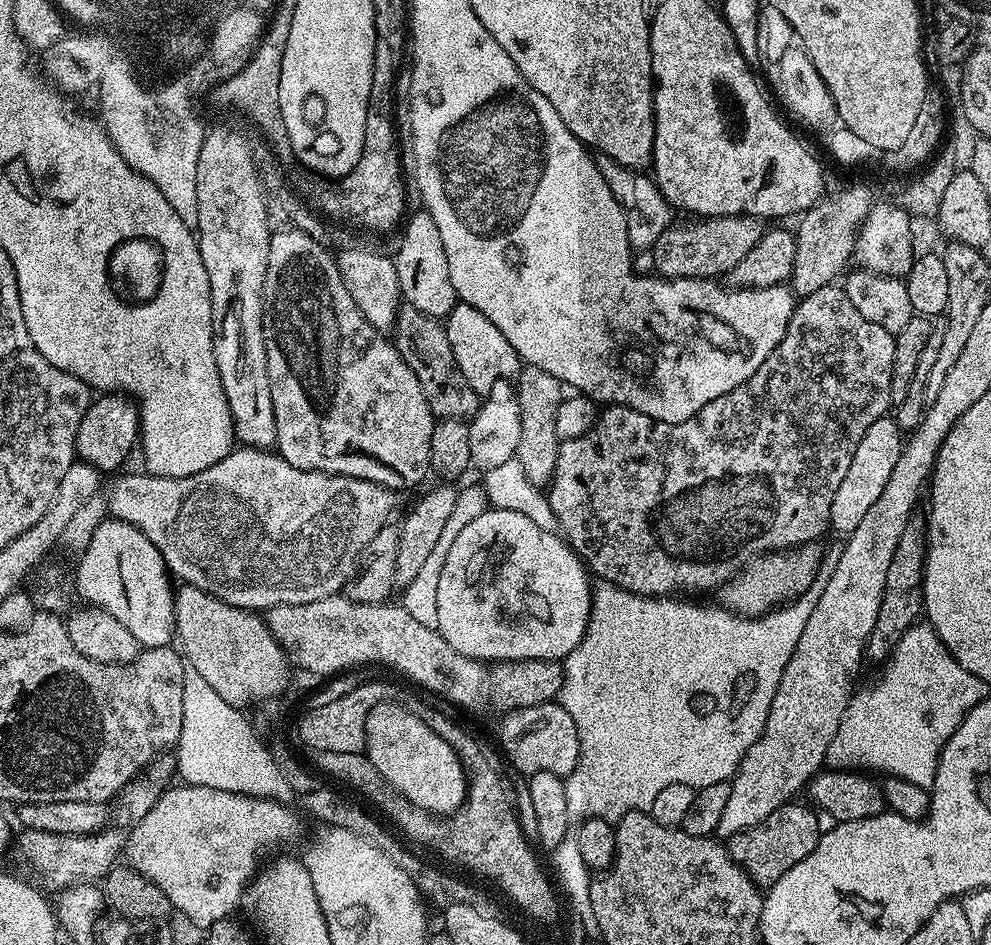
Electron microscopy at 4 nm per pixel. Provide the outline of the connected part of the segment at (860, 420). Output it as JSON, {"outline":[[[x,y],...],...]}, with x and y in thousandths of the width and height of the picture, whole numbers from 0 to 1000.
{"outline":[[[838,299],[829,303],[829,307],[821,307],[821,311],[806,314],[789,362],[785,362],[785,366],[777,370],[777,379],[773,379],[773,383],[769,383],[769,387],[765,387],[765,392],[761,392],[757,400],[753,400],[753,404],[729,417],[729,421],[712,425],[708,434],[692,442],[692,447],[668,447],[639,432],[630,432],[627,428],[610,431],[602,439],[601,448],[595,456],[587,459],[587,463],[568,467],[563,476],[563,489],[552,513],[551,526],[555,540],[561,545],[564,566],[573,572],[598,611],[605,610],[601,612],[631,622],[633,626],[663,633],[686,629],[682,626],[714,626],[717,622],[726,623],[760,590],[786,586],[797,580],[806,580],[808,576],[826,572],[826,567],[836,559],[836,549],[841,549],[842,523],[846,523],[846,514],[850,514],[850,506],[854,506],[854,497],[858,497],[858,489],[862,485],[862,476],[866,476],[866,468],[870,468],[870,459],[874,459],[874,455],[878,455],[878,451],[882,451],[886,442],[897,439],[901,431],[898,396],[902,387],[903,361],[901,352],[890,349],[890,345],[885,345],[883,341],[866,332],[865,326],[858,321],[858,315],[854,315],[851,304]]]}

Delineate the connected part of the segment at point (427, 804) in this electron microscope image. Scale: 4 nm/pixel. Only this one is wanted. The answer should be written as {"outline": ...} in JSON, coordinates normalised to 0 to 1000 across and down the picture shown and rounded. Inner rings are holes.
{"outline":[[[399,743],[377,747],[369,760],[369,799],[381,817],[398,834],[443,865],[463,858],[472,844],[472,822],[464,810],[464,799],[438,775],[427,757],[419,758]]]}

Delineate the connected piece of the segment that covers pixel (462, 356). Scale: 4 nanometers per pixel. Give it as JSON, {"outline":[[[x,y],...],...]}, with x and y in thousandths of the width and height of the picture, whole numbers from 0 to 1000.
{"outline":[[[461,320],[454,328],[454,332],[447,340],[450,349],[450,358],[454,358],[454,370],[458,370],[458,383],[462,383],[462,392],[470,404],[486,421],[491,420],[492,415],[501,404],[516,403],[524,395],[527,388],[525,376],[511,362],[507,349],[486,332],[486,328],[478,328],[478,324]]]}

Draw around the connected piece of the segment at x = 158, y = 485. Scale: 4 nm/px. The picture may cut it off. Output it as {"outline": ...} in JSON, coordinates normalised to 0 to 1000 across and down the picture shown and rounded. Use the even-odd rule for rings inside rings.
{"outline":[[[249,472],[235,473],[228,485],[216,489],[216,493],[212,493],[195,504],[172,506],[171,504],[154,504],[146,502],[144,498],[141,499],[131,499],[127,504],[118,503],[113,506],[115,508],[111,509],[110,512],[108,509],[107,520],[110,523],[112,545],[116,549],[126,550],[128,554],[134,554],[140,563],[147,565],[147,569],[151,569],[151,574],[155,574],[159,586],[163,586],[171,606],[179,615],[182,613],[183,619],[191,618],[200,624],[208,624],[208,629],[212,629],[232,641],[251,646],[269,646],[282,639],[321,637],[321,633],[340,630],[359,608],[361,594],[369,582],[369,578],[377,569],[377,565],[381,565],[381,561],[388,559],[397,549],[396,541],[403,535],[405,525],[405,522],[399,516],[391,516],[365,506],[338,504],[332,499],[301,497],[297,493],[293,493],[293,489],[289,489],[277,477]]]}

